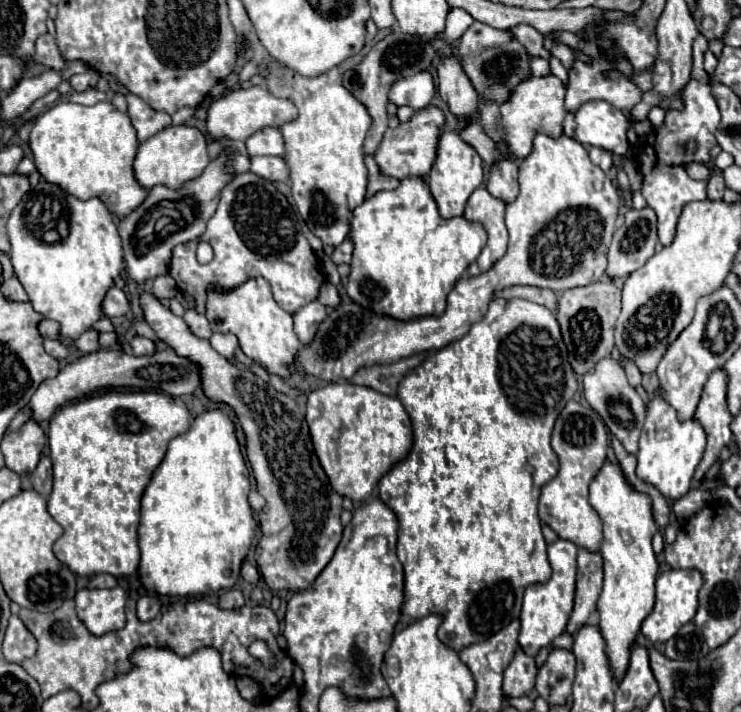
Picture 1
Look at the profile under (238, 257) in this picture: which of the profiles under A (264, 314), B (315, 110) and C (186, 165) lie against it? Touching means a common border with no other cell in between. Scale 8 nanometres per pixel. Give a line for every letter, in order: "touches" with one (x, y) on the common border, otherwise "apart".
A: touches (245, 282)
B: touches (294, 208)
C: apart

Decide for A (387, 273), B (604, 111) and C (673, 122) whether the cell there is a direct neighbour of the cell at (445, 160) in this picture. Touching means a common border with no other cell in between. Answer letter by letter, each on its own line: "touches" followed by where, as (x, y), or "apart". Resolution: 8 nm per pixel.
A: touches (437, 208)
B: apart
C: apart

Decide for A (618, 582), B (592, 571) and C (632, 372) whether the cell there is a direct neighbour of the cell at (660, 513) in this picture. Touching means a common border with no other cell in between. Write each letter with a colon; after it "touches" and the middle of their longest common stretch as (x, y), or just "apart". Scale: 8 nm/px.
A: touches (650, 507)
B: apart
C: apart

